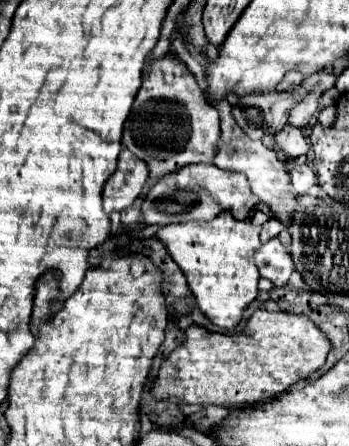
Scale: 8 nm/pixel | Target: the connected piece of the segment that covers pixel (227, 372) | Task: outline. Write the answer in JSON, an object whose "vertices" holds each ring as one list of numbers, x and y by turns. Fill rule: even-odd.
{"vertices":[[255,311,253,317,247,321,245,329,235,335,207,331,205,327,189,327,185,331,185,341,171,351,171,355,161,363,159,375,153,381,151,395,157,401,175,399,177,403,201,403,201,405,253,405,257,401,267,401,281,391,287,391,301,377,309,377,317,371,331,351,329,339,317,329,307,315,297,313,269,313,269,311]]}

